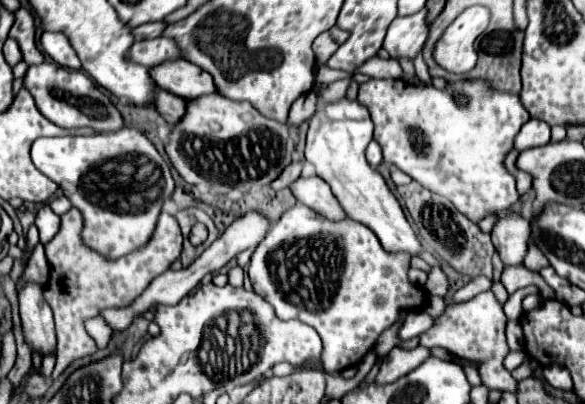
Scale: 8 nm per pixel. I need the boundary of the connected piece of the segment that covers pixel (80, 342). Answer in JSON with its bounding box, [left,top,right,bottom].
[44,208,182,378]

